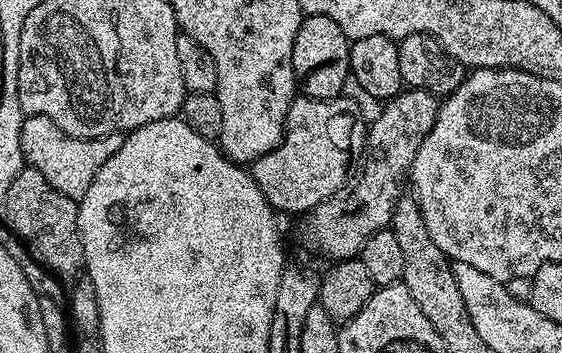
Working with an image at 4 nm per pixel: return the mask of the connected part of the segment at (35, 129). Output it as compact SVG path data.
M33 114L25 117L20 135L25 163L42 172L42 176L46 176L46 180L50 180L50 184L62 192L62 196L77 200L86 196L86 188L94 184L98 168L102 168L102 164L106 164L106 160L110 160L110 156L114 156L114 152L118 152L124 143L124 134L108 134L105 138L87 140L70 138L66 132L62 132L62 128L58 128L58 124L54 124L54 120Z

